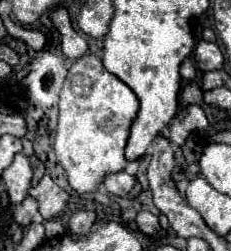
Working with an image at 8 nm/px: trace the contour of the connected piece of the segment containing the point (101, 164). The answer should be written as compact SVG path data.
M83 55L71 65L59 93L59 125L53 151L77 193L95 191L107 173L117 173L127 165L125 143L137 111L135 93L111 75L97 55Z

